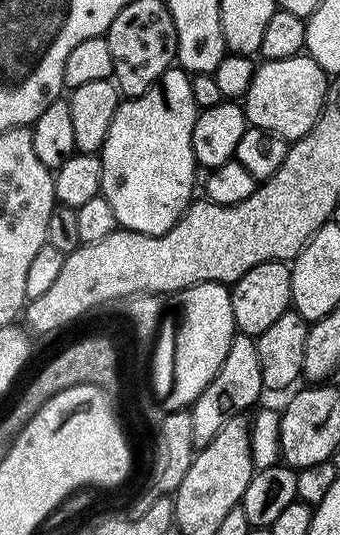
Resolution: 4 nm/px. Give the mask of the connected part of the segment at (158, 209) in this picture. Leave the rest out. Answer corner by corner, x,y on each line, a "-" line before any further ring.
171,66
143,96
119,103
100,153
100,195
111,206
119,229
164,235
192,203
196,161
190,139
200,109
190,82
191,77
181,67

